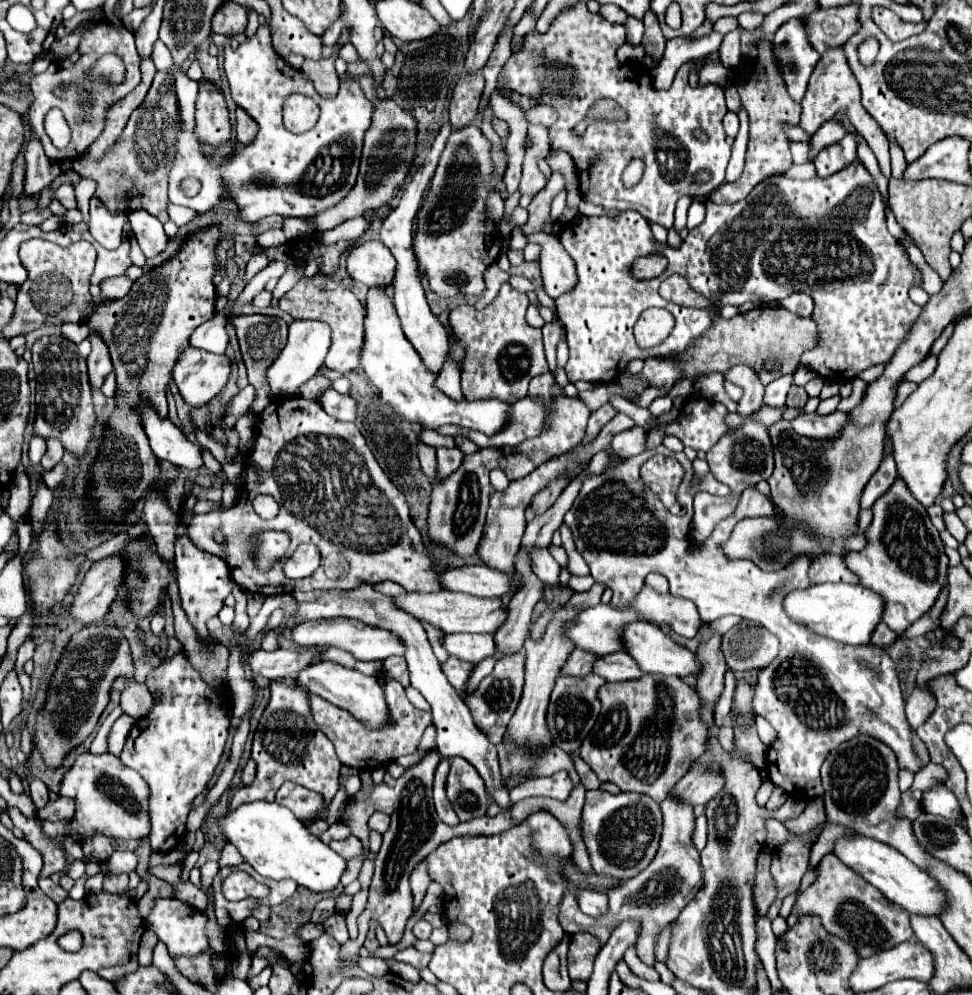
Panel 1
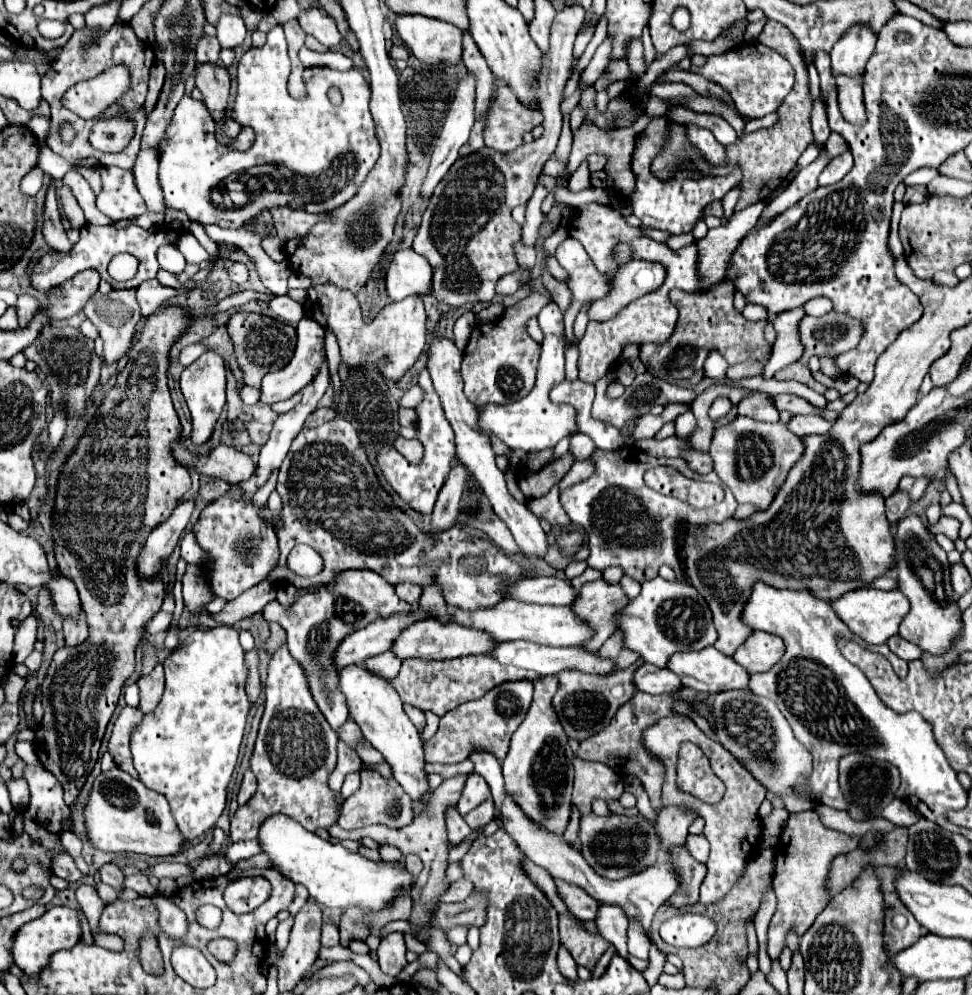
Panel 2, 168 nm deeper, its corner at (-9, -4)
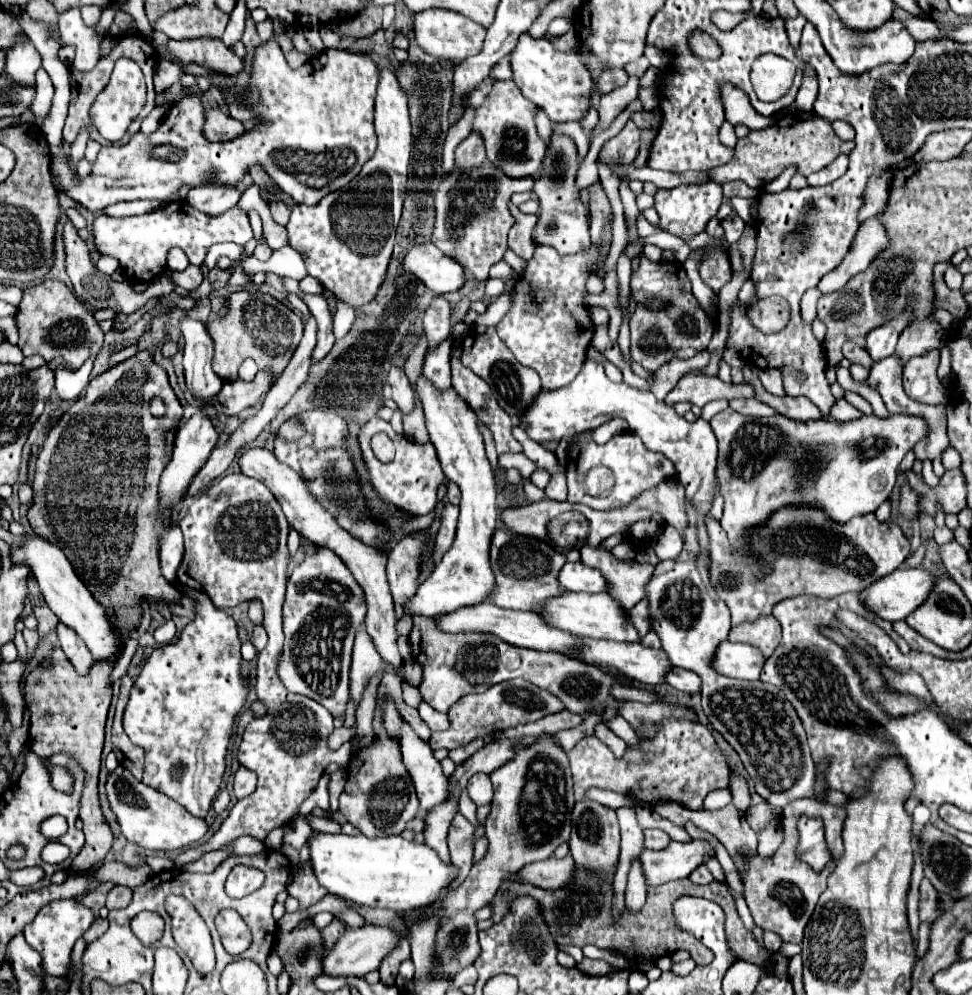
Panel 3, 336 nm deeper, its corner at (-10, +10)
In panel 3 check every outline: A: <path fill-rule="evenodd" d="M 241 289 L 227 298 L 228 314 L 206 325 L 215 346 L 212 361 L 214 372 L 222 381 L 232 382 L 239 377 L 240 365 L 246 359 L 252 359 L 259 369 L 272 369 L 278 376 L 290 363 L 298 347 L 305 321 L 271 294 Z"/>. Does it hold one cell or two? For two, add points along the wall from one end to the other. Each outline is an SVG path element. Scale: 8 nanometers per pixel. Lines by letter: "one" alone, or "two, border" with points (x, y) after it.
A: one

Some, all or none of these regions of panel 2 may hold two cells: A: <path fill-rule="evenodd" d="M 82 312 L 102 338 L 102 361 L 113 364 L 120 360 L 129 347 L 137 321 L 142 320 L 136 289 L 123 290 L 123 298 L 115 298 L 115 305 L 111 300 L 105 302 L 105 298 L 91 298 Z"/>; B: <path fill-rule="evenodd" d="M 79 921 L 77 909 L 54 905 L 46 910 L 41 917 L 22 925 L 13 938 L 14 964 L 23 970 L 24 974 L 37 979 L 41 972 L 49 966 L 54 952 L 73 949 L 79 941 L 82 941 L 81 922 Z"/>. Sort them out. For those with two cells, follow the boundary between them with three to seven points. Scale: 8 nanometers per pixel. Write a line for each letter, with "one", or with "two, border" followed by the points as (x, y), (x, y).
A: one
B: one

